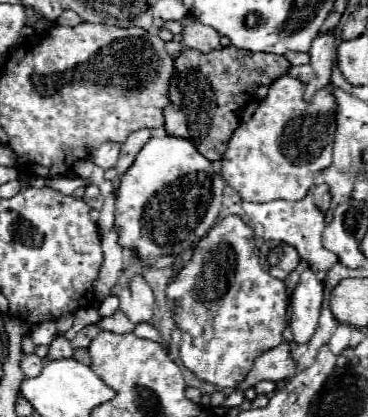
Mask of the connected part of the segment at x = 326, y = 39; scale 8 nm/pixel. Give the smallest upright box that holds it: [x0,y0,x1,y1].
[305,33,337,101]

